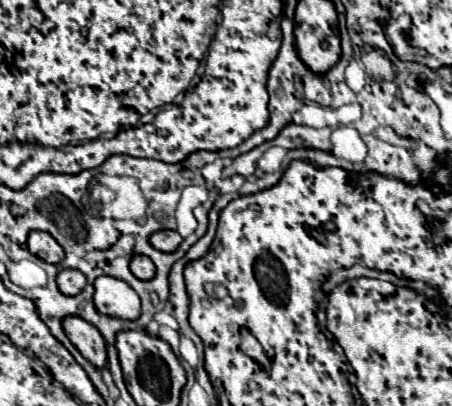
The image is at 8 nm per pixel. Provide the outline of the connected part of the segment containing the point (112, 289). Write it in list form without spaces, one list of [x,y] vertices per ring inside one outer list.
[[[101,275],[95,279],[93,285],[95,285],[93,303],[99,313],[111,317],[123,317],[123,319],[139,317],[141,301],[127,281],[111,275]]]

